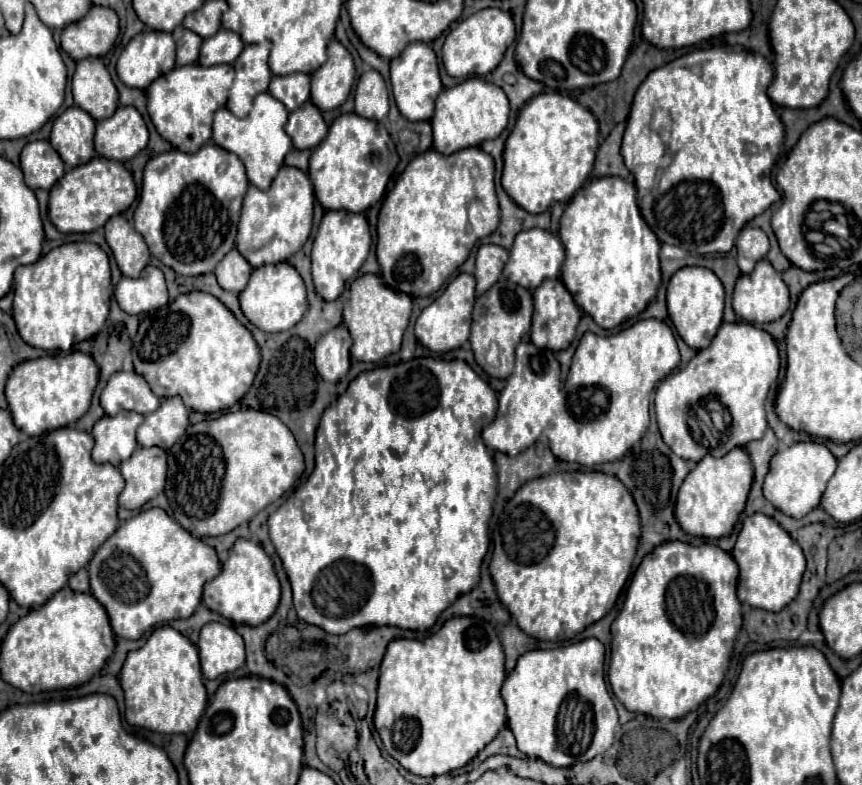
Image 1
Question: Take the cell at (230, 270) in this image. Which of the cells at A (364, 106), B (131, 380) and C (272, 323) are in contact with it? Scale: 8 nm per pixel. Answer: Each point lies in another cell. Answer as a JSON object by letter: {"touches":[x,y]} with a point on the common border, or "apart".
{"A":"apart","B":"apart","C":{"touches":[248,281]}}

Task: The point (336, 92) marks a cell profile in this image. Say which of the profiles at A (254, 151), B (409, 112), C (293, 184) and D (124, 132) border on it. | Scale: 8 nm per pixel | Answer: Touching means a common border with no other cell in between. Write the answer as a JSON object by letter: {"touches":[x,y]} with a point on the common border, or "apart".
{"A":"apart","B":"apart","C":"apart","D":"apart"}

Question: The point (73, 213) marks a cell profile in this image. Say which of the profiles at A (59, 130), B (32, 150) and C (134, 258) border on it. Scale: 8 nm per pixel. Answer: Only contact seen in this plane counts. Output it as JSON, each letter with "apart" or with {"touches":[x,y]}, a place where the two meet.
{"A":{"touches":[80,165]},"B":{"touches":[58,180]},"C":{"touches":[111,217]}}

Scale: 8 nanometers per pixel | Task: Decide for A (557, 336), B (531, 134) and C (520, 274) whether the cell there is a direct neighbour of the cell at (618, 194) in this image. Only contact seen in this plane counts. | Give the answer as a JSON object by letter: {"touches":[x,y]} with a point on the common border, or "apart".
{"A":{"touches":[571,295]},"B":{"touches":[578,190]},"C":{"touches":[564,253]}}

